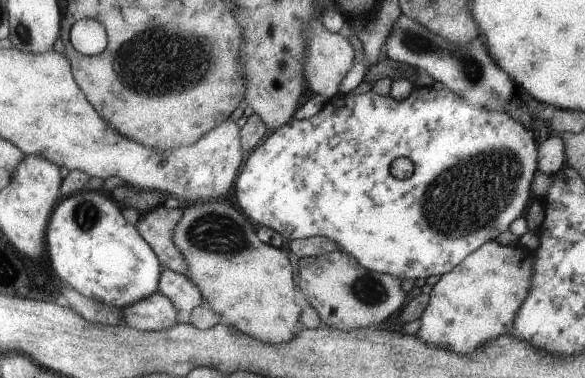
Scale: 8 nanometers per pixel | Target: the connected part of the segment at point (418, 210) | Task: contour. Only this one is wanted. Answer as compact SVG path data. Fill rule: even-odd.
M416 87L404 100L393 99L390 95L383 97L373 90L362 95L353 95L352 92L338 93L330 98L314 117L302 119L302 121L290 121L289 124L269 133L247 157L245 168L238 177L232 197L236 199L239 209L244 210L250 220L259 226L270 227L282 235L286 243L296 239L316 237L318 233L318 237L332 239L337 250L356 259L357 263L365 269L389 274L394 278L406 280L410 284L414 280L427 279L432 275L442 276L453 268L457 268L467 256L470 256L470 253L476 252L487 242L496 240L502 231L508 230L514 219L519 219L520 215L524 215L524 211L527 211L528 199L530 199L532 179L538 168L536 137L536 132L522 126L520 122L513 121L513 118L509 117L504 110L481 107L447 88L436 91L433 87Z

